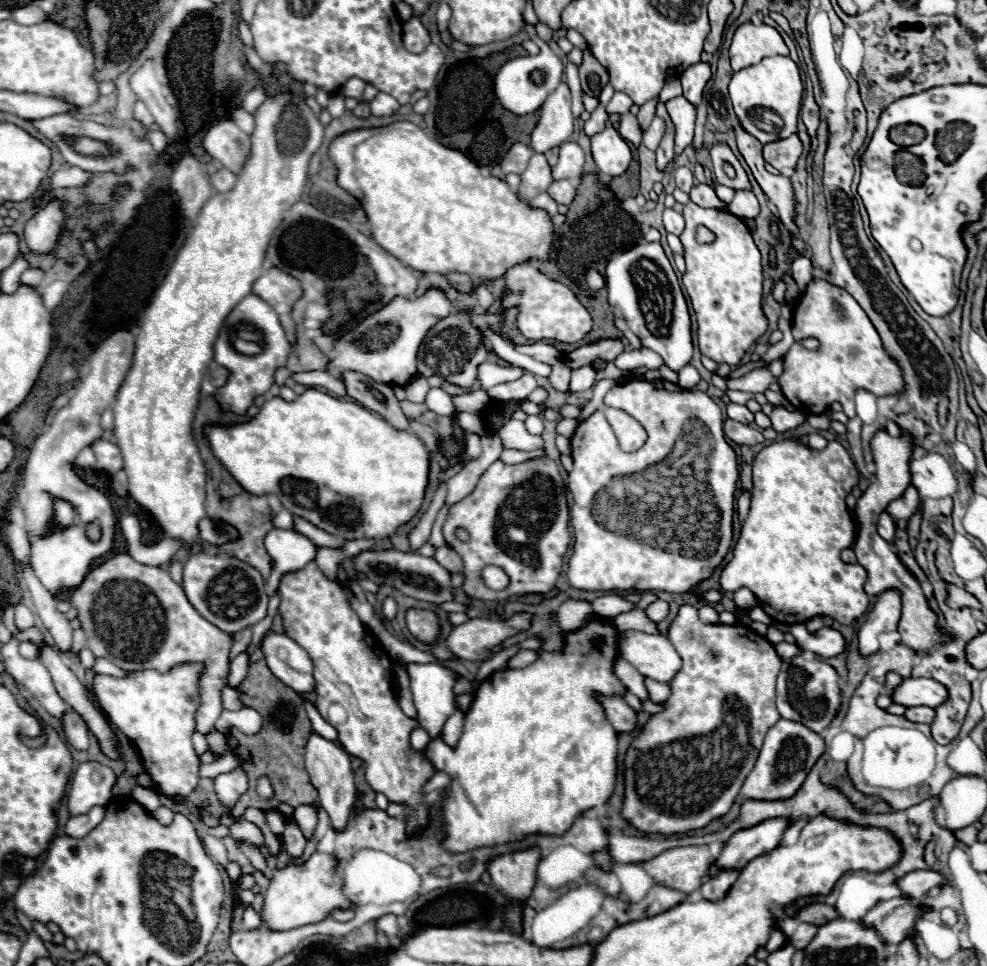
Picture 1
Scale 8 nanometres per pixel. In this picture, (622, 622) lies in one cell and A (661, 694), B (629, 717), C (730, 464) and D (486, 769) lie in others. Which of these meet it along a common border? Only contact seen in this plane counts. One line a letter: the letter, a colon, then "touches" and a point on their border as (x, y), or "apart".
A: apart
B: apart
C: touches (649, 590)
D: touches (614, 625)

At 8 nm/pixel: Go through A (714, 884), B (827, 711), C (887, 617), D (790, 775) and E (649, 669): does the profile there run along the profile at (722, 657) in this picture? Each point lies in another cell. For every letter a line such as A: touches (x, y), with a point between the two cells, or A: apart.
A: apart
B: touches (775, 691)
C: apart
D: touches (757, 756)
E: touches (679, 657)

